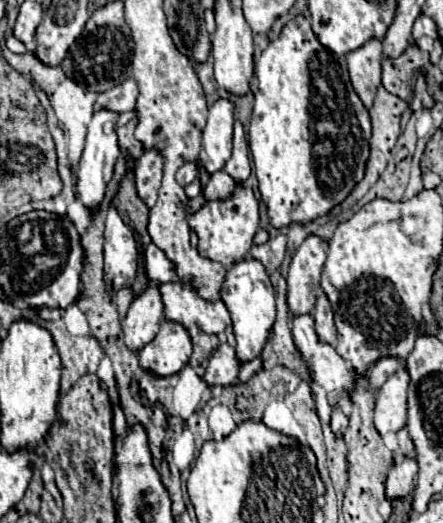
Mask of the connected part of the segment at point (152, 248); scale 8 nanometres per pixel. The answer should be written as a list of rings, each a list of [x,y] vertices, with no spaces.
[[[149,243],[145,247],[144,258],[145,271],[147,271],[149,279],[161,281],[161,283],[169,283],[169,281],[175,279],[175,271],[173,271],[171,261],[167,261],[165,253],[157,245]]]

